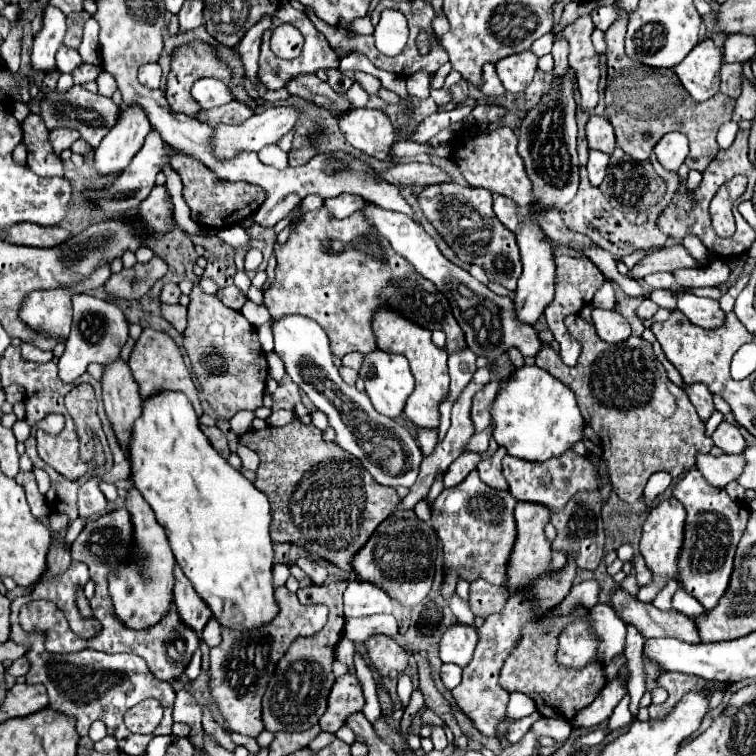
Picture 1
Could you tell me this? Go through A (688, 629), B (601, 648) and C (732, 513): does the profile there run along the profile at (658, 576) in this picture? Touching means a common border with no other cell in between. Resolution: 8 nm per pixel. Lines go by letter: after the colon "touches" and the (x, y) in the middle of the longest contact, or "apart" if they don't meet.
A: touches (641, 601)
B: apart
C: touches (682, 534)

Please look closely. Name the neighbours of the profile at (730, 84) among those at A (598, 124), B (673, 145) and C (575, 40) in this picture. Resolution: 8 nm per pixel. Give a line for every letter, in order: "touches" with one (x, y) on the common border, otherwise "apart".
A: apart
B: apart
C: apart

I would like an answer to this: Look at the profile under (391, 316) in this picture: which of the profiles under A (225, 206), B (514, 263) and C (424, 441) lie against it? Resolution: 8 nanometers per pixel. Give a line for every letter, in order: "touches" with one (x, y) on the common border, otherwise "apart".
A: apart
B: apart
C: touches (426, 428)

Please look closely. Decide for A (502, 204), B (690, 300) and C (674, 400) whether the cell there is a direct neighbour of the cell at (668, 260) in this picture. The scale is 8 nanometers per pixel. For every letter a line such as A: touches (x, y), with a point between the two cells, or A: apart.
A: apart
B: apart
C: apart

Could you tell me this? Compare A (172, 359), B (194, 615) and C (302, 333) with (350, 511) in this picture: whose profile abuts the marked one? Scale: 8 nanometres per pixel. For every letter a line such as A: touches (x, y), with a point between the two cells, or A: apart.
A: apart
B: apart
C: touches (362, 465)

